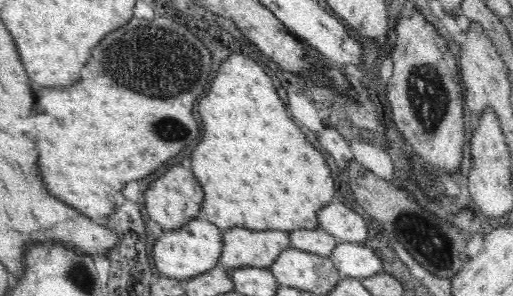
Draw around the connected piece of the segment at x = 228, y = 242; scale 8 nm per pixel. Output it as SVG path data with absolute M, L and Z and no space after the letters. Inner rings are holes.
M235 226L221 233L223 245L219 264L226 270L244 267L268 269L283 250L292 247L286 231L253 231Z

